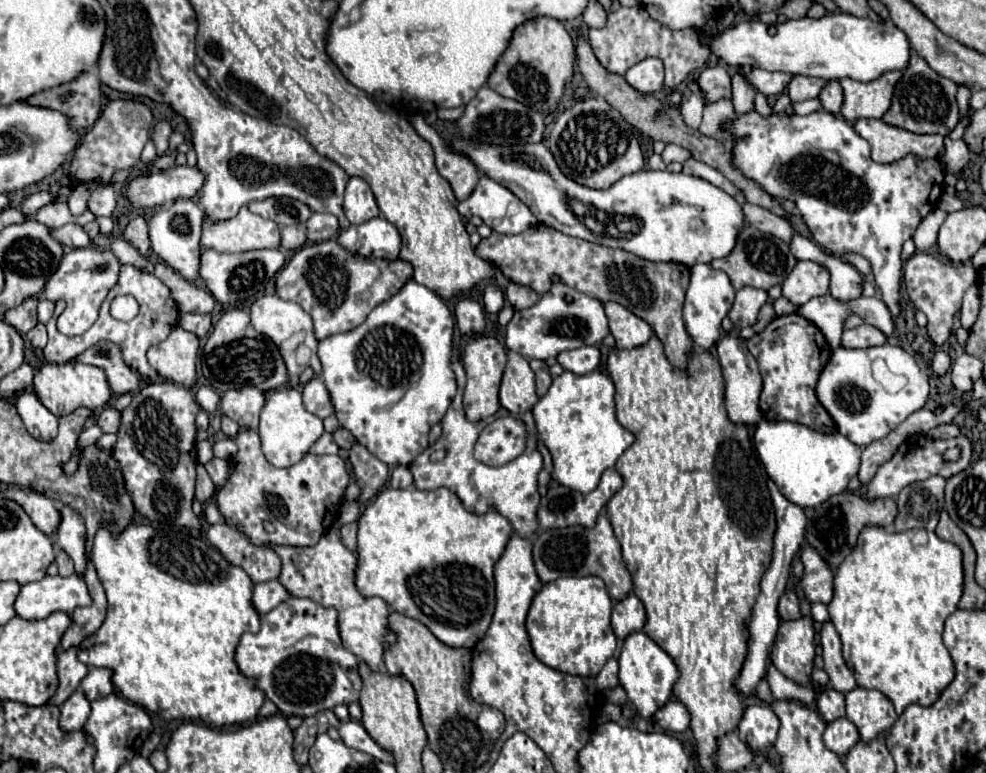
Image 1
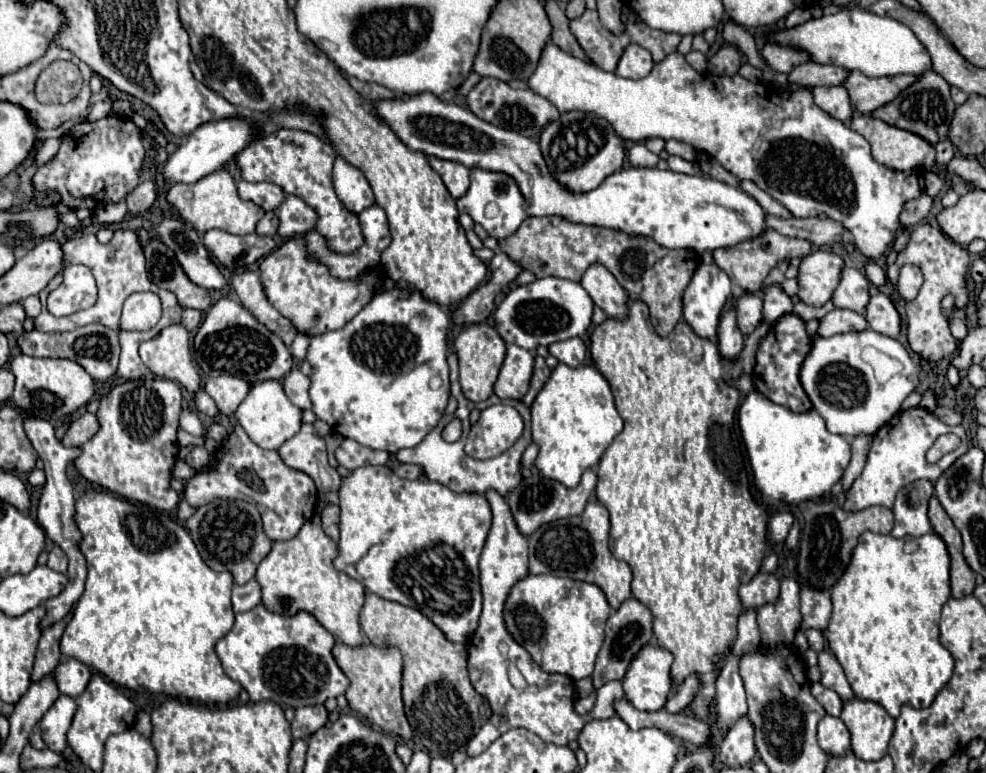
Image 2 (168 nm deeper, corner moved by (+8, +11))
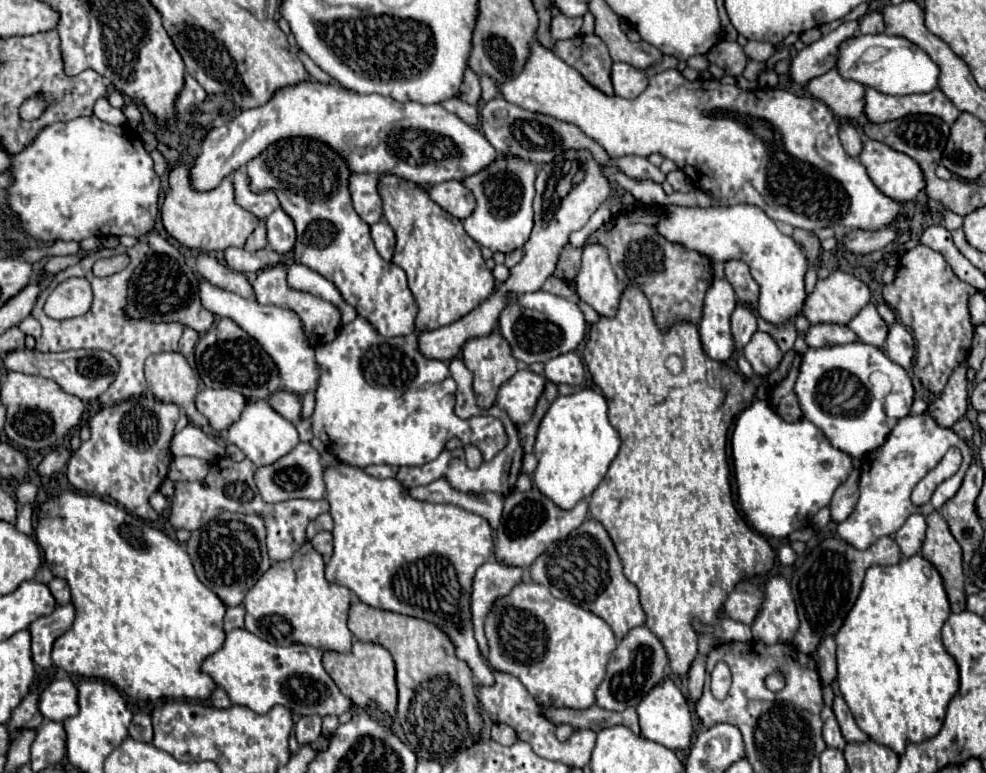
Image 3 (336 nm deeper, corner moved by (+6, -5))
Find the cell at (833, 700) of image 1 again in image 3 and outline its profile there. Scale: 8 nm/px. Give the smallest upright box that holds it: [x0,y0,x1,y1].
[822,708,846,750]

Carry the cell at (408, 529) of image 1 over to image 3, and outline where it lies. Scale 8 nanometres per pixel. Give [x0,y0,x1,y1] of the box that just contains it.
[324,462,494,684]

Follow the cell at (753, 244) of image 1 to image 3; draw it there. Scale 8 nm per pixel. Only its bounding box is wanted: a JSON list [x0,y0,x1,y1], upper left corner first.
[724,260,760,308]

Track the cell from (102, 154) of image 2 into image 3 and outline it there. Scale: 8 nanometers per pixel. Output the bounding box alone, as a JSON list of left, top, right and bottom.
[8,116,160,240]

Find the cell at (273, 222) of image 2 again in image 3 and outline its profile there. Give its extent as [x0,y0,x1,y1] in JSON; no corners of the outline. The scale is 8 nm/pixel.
[246,224,268,250]

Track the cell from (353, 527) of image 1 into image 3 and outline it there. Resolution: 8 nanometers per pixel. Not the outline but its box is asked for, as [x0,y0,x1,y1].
[312,532,334,562]

